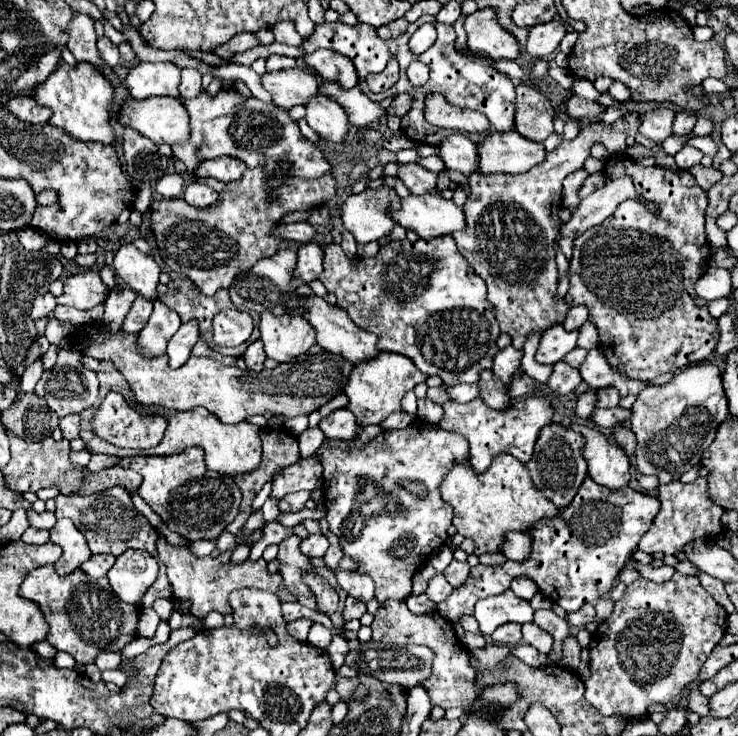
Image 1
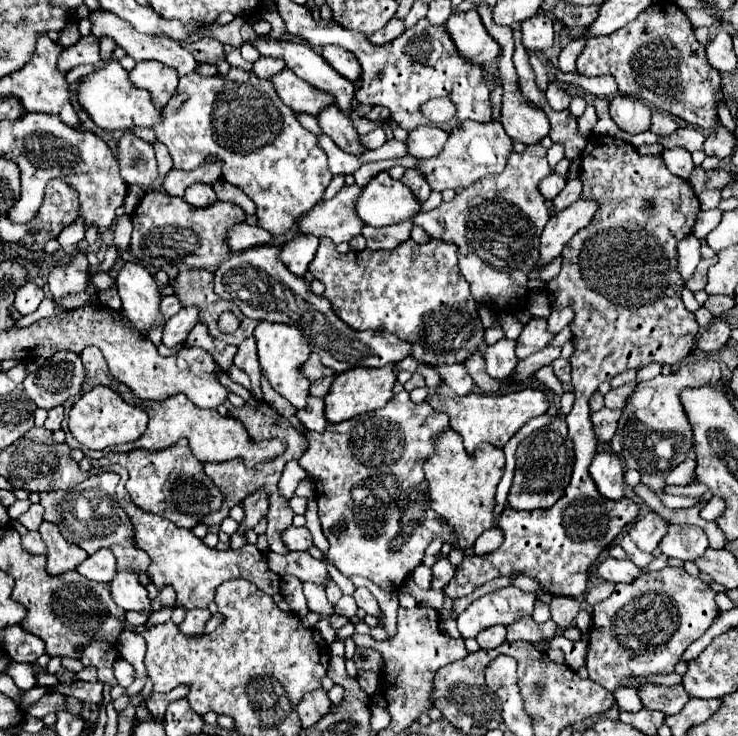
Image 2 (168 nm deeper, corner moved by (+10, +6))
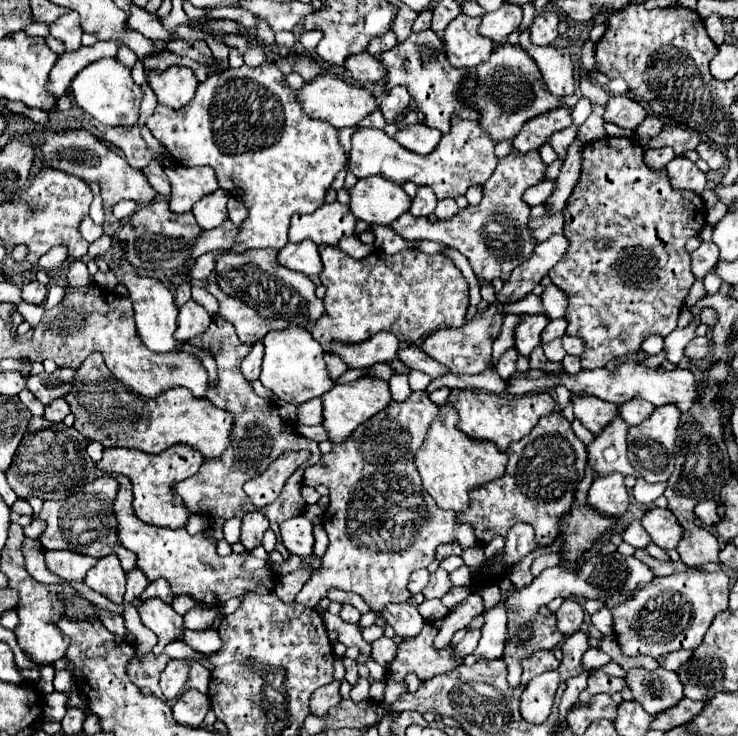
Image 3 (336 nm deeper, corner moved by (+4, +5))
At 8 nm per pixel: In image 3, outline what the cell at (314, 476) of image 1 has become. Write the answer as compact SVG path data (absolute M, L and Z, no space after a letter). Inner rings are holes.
M253 511L253 513L247 513L243 517L243 525L241 525L241 543L247 551L255 549L257 545L261 545L261 539L263 539L263 533L267 531L269 523L267 523L267 517L263 517L259 511Z

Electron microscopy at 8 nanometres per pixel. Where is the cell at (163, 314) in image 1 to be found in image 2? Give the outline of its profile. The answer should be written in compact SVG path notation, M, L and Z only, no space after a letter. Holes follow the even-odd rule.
M165 296L165 298L161 298L159 312L161 312L161 318L163 318L165 322L167 322L171 316L175 316L179 310L181 310L181 304L177 302L175 296Z

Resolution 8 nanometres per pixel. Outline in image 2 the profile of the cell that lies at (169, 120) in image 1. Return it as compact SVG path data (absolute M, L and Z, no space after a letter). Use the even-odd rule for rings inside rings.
M111 62L105 68L85 76L79 86L79 102L91 120L105 130L131 132L133 128L153 128L163 120L163 110L153 104L149 90L135 88L127 78L127 70L123 70L119 62Z

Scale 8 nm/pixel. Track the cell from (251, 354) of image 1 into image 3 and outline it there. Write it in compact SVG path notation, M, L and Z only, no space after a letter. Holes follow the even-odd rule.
M255 343L251 353L241 361L241 371L243 371L243 377L247 381L255 381L259 379L259 373L261 373L261 361L263 361L263 343Z

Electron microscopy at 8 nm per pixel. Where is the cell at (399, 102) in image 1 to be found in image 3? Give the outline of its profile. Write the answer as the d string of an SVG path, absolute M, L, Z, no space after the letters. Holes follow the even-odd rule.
M375 111L375 113L367 115L367 117L365 117L357 127L359 127L359 129L361 129L361 127L375 127L375 129L383 129L383 127L385 127L385 117L383 117L381 111Z

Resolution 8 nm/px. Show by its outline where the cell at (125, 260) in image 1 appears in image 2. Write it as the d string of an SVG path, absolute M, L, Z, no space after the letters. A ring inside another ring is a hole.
M125 262L115 280L123 312L137 326L137 330L149 332L151 326L163 326L159 316L159 286L143 264Z

